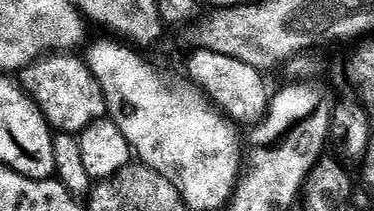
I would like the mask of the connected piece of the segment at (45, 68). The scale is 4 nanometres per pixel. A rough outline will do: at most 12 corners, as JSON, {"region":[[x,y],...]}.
{"region":[[48,54],[21,87],[59,134],[107,116],[86,59]]}

